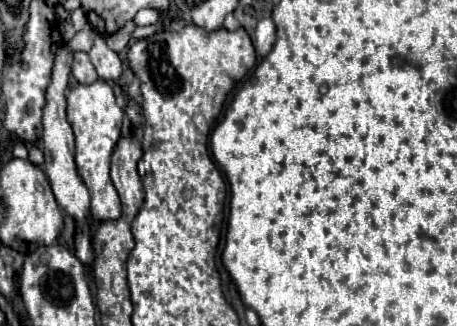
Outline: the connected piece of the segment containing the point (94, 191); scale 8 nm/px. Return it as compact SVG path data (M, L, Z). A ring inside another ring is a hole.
M102 80L90 86L82 86L82 84L74 86L68 94L68 122L76 136L74 158L78 166L78 176L82 178L82 182L86 182L86 188L90 190L90 216L96 222L118 220L120 198L110 180L110 158L114 154L114 146L122 136L124 112L118 108L112 88Z

